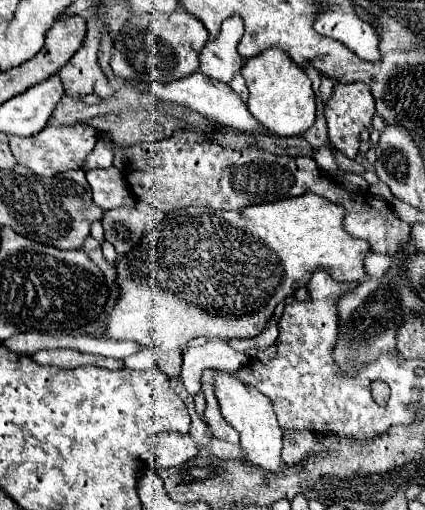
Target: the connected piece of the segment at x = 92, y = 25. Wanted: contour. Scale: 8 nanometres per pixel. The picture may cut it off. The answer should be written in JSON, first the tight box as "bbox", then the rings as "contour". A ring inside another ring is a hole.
{"bbox":[59,17,115,99],"contour":[[[87,17],[87,37],[83,47],[59,71],[65,93],[73,99],[81,99],[83,95],[89,95],[89,93],[95,93],[101,99],[115,95],[105,73],[97,63],[101,27],[103,23],[97,17]]]}

